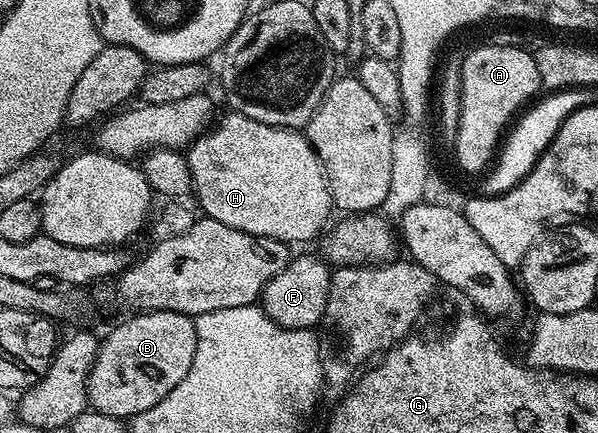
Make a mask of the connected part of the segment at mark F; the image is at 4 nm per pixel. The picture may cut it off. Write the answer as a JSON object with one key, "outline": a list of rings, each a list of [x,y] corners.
{"outline":[[[294,254],[288,265],[279,273],[275,273],[275,277],[271,277],[271,281],[267,281],[263,289],[260,306],[265,308],[265,312],[276,323],[287,329],[308,331],[316,328],[316,323],[320,324],[325,318],[333,271],[330,264],[320,254],[317,255]]]}

